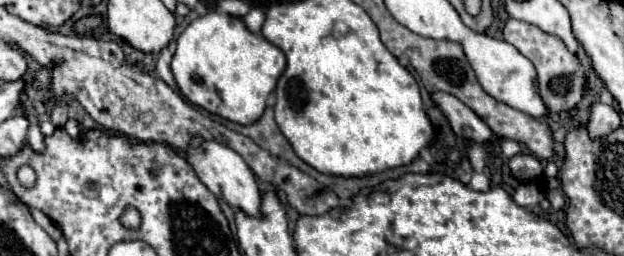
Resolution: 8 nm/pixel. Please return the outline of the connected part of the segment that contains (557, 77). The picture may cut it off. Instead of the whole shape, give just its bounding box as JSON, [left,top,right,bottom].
[503,19,585,113]

